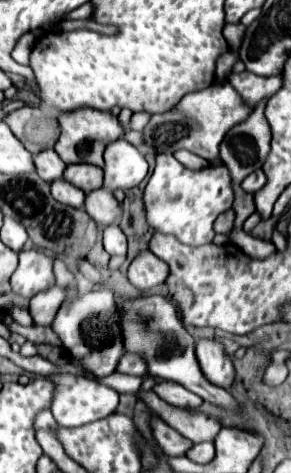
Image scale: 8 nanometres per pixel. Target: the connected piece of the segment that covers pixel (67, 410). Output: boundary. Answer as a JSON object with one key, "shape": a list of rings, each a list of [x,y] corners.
{"shape":[[[52,373],[52,375],[48,375],[48,379],[54,385],[54,397],[52,397],[50,411],[56,419],[56,423],[62,427],[76,427],[76,425],[86,425],[86,423],[98,421],[98,419],[114,413],[118,407],[118,393],[102,383],[96,383],[96,381],[90,381],[86,377],[72,375],[72,373]]]}

